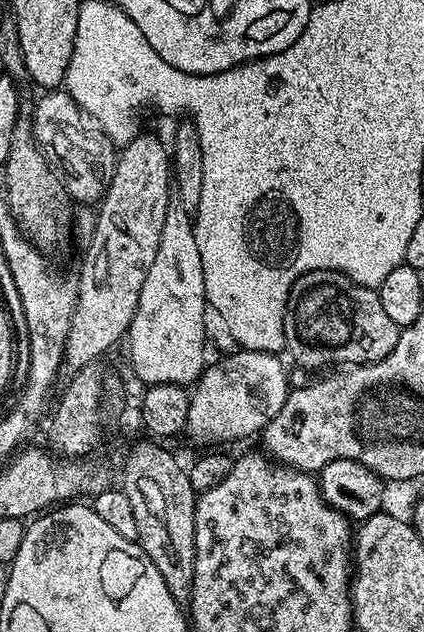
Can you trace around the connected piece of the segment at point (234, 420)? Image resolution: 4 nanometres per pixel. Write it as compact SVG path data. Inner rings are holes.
M239 349L235 354L221 361L208 364L190 390L189 419L187 420L186 436L195 441L208 441L211 447L218 446L218 441L239 441L242 437L262 434L263 429L285 407L285 399L290 392L291 383L287 371L278 354L253 352Z

